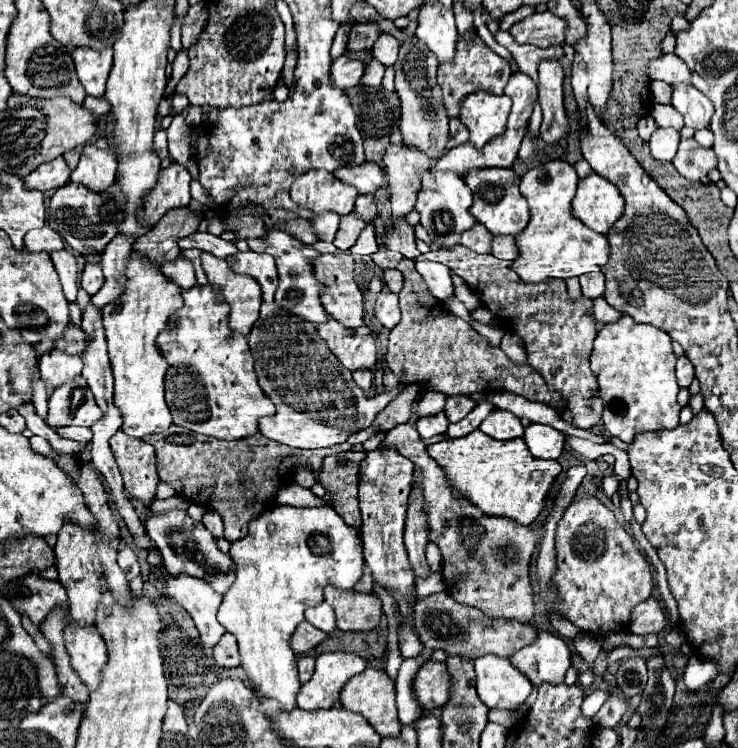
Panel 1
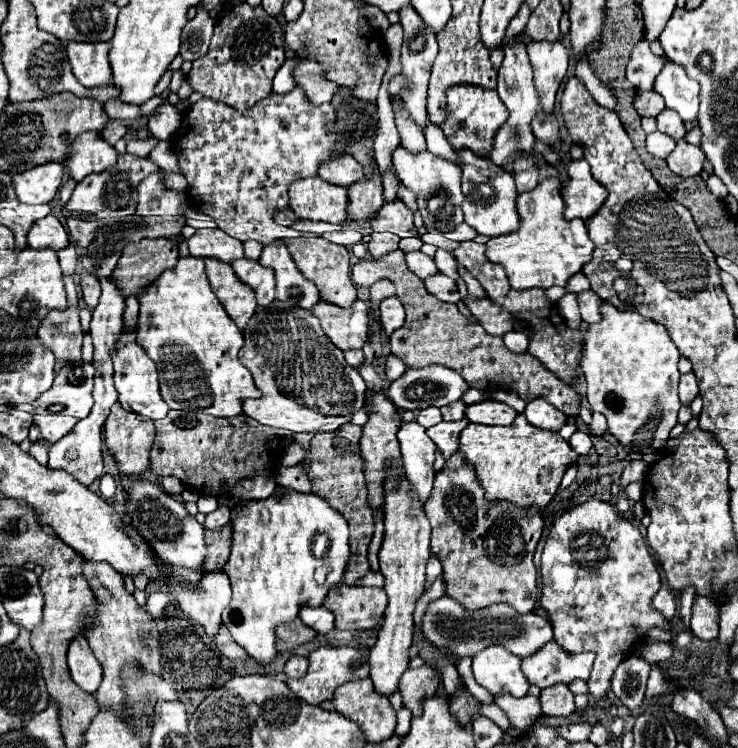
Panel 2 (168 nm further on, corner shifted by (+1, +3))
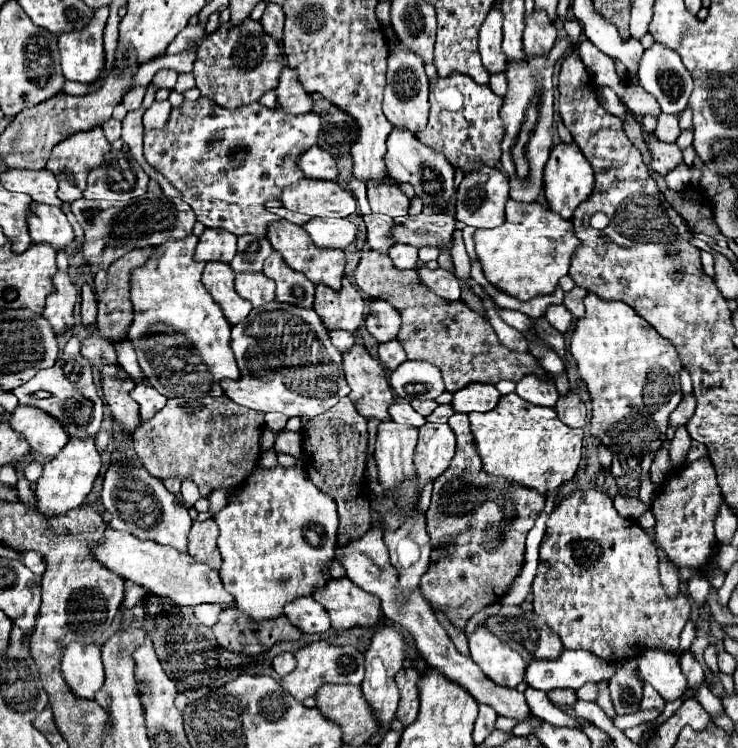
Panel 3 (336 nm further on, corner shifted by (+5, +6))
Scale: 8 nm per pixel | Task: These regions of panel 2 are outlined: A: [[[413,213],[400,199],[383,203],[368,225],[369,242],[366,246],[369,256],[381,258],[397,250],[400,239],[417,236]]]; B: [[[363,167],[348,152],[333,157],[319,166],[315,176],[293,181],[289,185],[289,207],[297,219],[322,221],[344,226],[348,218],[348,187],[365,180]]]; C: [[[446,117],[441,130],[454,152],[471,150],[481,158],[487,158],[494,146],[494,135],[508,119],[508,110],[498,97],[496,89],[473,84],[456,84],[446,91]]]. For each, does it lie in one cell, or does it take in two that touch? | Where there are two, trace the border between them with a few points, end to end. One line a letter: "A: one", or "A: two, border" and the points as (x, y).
A: two, border (369, 230), (386, 230), (395, 233), (400, 238)
B: two, border (315, 175), (331, 183), (347, 188)
C: one

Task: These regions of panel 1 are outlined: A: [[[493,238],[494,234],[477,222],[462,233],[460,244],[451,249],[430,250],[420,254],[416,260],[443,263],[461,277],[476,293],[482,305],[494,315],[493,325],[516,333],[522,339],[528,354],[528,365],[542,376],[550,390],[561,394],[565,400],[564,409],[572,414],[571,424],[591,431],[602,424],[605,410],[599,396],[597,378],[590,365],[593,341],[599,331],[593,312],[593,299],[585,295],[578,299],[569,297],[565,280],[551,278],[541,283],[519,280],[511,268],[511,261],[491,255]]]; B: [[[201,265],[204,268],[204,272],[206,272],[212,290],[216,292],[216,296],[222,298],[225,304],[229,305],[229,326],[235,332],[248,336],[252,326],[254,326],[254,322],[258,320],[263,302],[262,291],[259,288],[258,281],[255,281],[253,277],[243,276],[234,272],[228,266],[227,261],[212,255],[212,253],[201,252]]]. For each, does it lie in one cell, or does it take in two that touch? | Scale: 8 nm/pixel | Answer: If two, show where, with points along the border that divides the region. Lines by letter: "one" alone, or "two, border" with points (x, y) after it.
A: two, border (459, 244), (463, 244), (479, 253), (490, 254)
B: one

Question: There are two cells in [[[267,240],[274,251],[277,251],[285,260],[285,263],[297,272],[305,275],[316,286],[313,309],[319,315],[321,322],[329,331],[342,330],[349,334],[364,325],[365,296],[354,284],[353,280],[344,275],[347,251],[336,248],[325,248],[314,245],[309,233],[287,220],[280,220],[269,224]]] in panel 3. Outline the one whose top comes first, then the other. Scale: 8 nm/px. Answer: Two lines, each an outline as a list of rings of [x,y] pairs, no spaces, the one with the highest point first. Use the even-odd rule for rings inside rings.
[[[287,220],[270,223],[267,231],[267,240],[271,243],[274,251],[281,254],[283,260],[285,260],[285,263],[287,263],[291,269],[301,272],[302,275],[305,275],[315,286],[321,284],[333,289],[333,291],[341,290],[342,279],[345,276],[347,251],[314,245],[312,240],[310,240],[309,233],[307,233],[303,227],[294,225]]]
[[[344,276],[340,291],[333,291],[321,284],[316,286],[313,309],[327,330],[356,334],[366,318],[364,299],[364,294],[353,280]]]

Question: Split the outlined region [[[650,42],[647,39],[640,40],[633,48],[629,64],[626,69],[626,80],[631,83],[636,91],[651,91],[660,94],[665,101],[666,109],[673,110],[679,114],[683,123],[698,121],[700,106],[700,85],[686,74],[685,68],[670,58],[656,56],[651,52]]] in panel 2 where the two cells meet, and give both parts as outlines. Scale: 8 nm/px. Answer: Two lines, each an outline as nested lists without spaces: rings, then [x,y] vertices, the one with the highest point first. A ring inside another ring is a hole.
[[[644,39],[636,44],[626,67],[626,80],[636,88],[637,92],[651,91],[653,82],[664,65],[665,58],[653,54],[649,43]]]
[[[665,58],[652,89],[663,97],[666,109],[677,112],[683,123],[698,121],[700,85],[689,78],[681,64]]]

